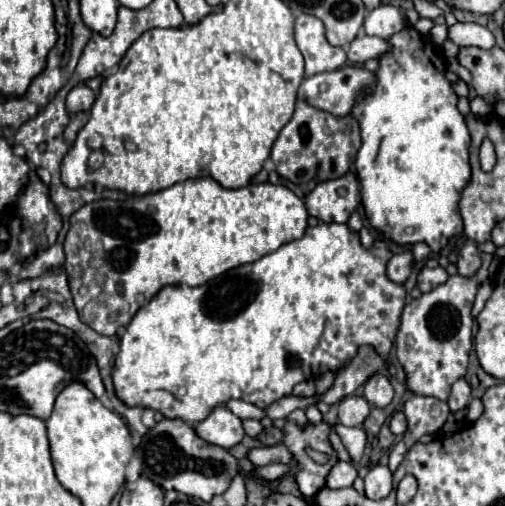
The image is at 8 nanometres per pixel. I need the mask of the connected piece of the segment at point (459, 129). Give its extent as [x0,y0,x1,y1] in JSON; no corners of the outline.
[352,27,470,251]

